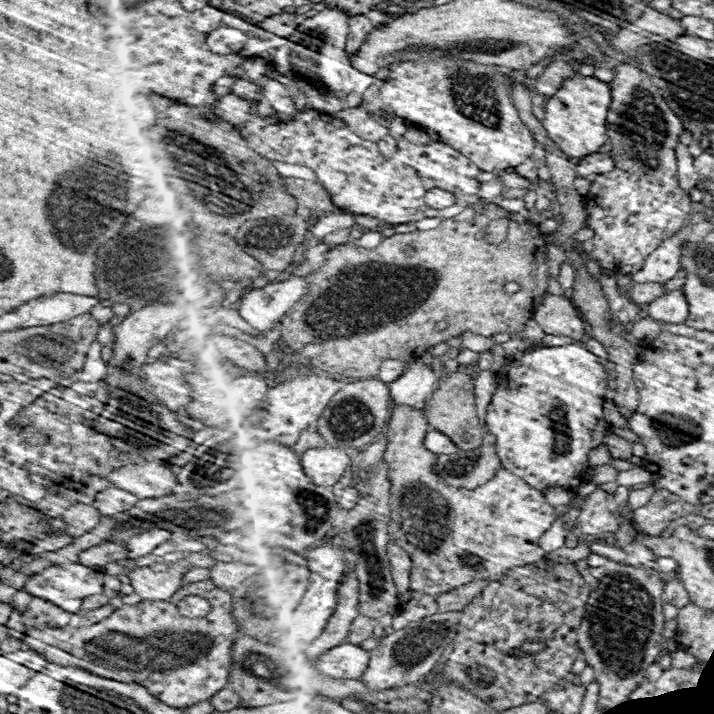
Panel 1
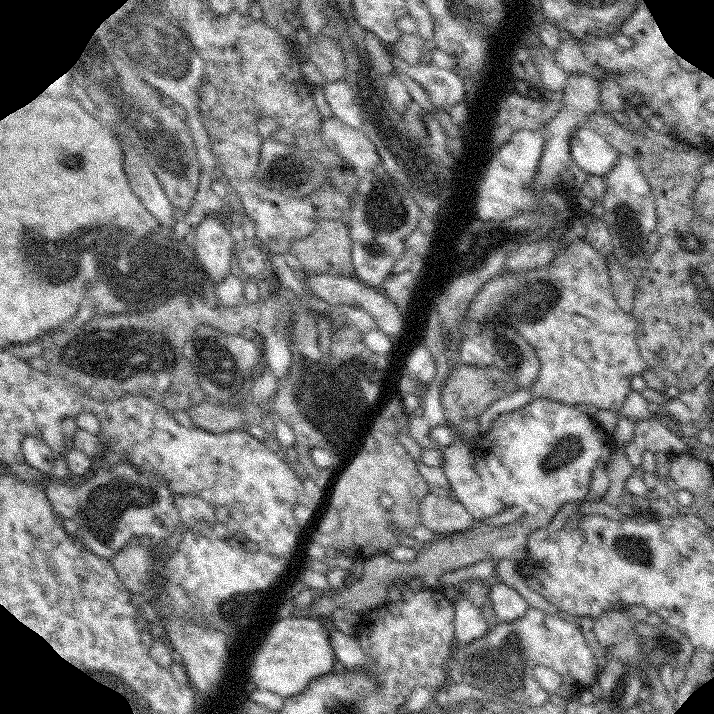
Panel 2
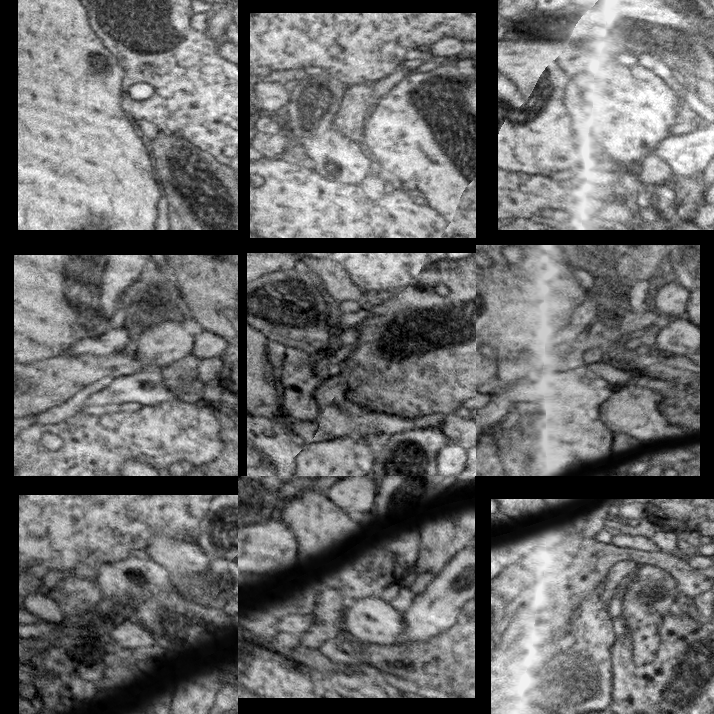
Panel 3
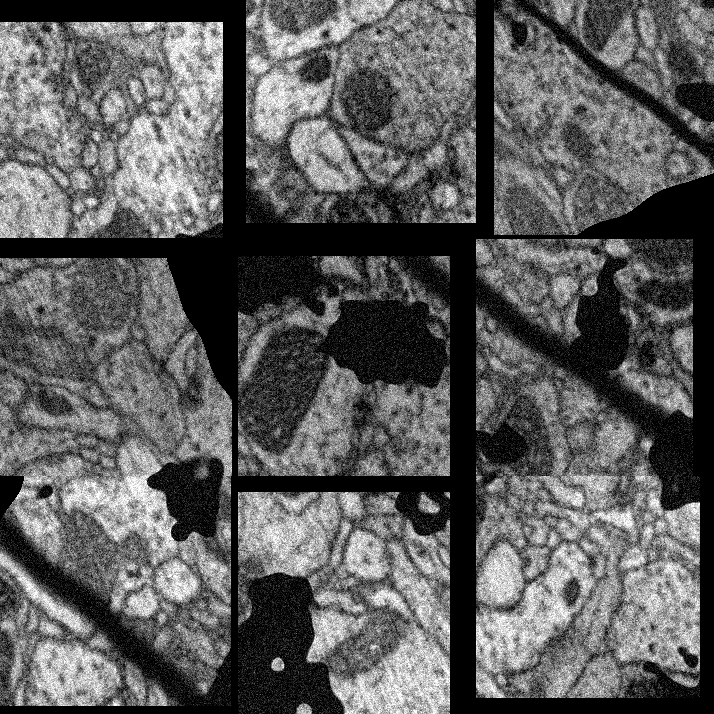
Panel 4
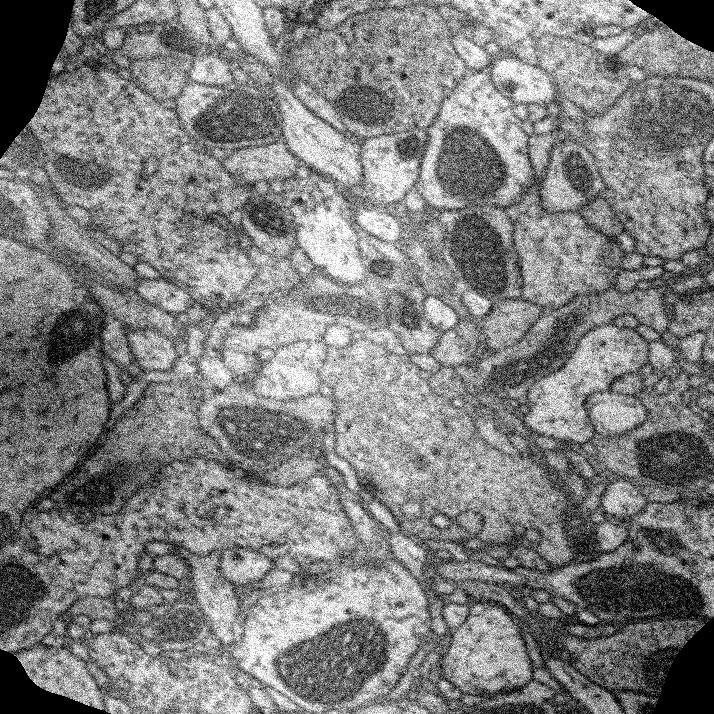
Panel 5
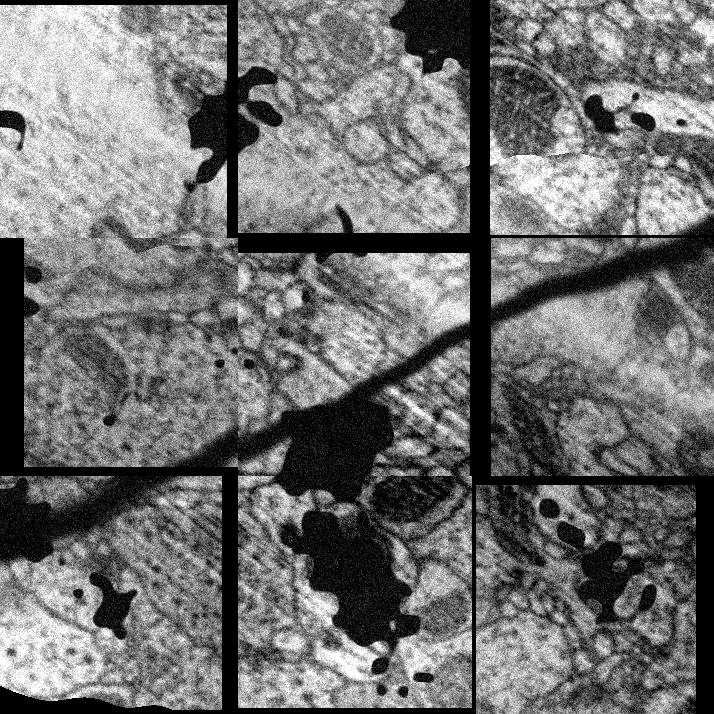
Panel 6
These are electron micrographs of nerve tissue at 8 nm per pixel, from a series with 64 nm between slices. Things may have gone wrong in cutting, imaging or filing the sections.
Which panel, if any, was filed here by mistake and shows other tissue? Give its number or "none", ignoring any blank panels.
none

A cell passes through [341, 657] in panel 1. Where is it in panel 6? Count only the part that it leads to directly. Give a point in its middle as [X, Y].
[344, 653]

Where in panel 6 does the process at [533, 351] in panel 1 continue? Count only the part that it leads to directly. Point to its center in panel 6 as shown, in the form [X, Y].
[565, 516]

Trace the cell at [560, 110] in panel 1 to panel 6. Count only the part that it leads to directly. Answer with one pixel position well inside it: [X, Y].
[677, 224]

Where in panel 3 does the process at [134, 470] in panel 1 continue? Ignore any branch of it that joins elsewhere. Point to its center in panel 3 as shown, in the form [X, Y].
[175, 557]

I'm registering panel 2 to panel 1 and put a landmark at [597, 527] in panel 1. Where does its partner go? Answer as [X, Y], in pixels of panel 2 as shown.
[655, 426]

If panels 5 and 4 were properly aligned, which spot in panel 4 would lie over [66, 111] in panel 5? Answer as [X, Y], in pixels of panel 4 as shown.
[638, 149]

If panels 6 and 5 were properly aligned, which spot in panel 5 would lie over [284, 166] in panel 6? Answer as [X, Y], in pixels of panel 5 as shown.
[197, 494]

